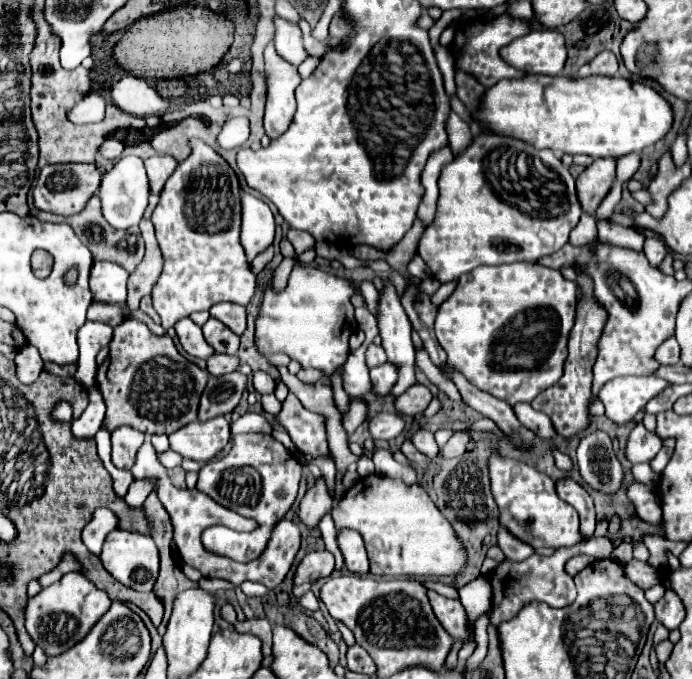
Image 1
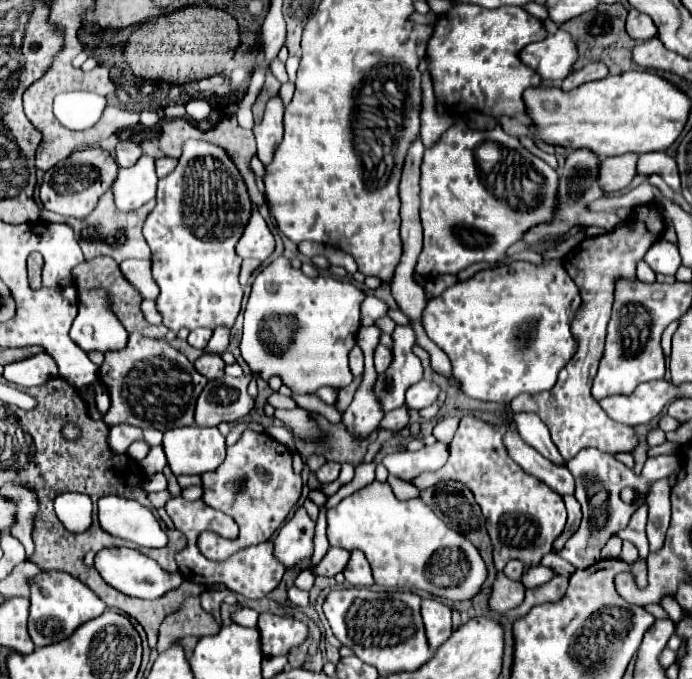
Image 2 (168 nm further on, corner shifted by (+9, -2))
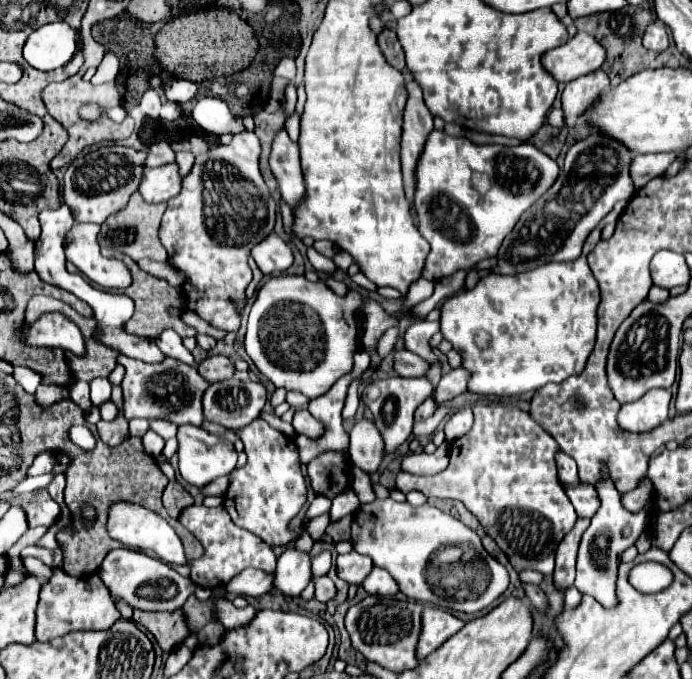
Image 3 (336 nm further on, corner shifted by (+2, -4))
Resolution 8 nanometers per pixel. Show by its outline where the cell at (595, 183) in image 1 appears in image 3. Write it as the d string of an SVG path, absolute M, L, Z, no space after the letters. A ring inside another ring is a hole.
M668 152L668 154L638 154L634 156L634 160L630 162L630 176L634 180L634 188L642 188L646 182L650 182L652 178L658 178L672 162L674 162L676 154Z

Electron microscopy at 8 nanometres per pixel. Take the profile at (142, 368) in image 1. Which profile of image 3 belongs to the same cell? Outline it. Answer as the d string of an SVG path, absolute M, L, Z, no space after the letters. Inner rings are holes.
M118 356L118 364L126 368L122 380L124 392L124 418L146 418L146 420L168 420L174 424L194 424L202 426L202 392L206 392L208 382L198 374L196 366L184 364L174 358L164 358L158 364L148 364L128 356Z

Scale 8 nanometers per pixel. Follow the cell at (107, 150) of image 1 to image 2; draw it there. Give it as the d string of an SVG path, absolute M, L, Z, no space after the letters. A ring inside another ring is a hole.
M121 142L115 148L115 156L119 160L119 166L127 168L127 166L133 166L143 156L143 152L141 152L139 144L135 144L135 142Z

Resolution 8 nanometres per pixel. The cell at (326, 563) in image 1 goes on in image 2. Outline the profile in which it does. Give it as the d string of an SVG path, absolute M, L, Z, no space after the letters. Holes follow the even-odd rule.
M329 548L329 552L321 560L321 564L317 568L311 568L311 570L313 570L313 574L319 574L319 576L335 576L335 574L339 574L339 572L345 570L349 558L351 558L349 550Z

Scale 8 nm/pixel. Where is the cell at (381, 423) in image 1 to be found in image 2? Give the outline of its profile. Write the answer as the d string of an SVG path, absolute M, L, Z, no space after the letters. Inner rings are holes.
M401 406L401 408L397 408L397 410L391 410L391 414L385 414L385 416L383 416L383 422L381 422L379 426L399 432L399 430L403 430L407 424L409 424L409 408L407 408L407 406Z

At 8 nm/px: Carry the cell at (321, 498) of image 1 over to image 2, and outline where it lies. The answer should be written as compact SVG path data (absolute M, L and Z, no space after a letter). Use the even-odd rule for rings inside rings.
M299 508L295 516L283 524L277 538L273 540L273 556L285 568L295 568L313 556L313 534L315 522L309 518L305 508Z

